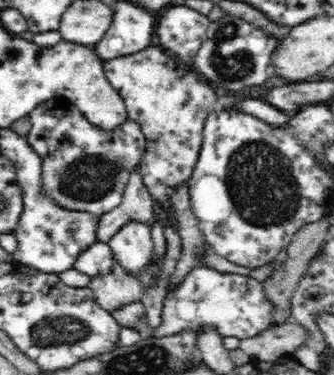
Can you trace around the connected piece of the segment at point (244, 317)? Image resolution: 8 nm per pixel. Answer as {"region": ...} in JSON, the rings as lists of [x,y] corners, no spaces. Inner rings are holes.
{"region":[[[202,266],[193,269],[173,290],[168,290],[160,325],[154,328],[148,338],[170,337],[186,328],[197,334],[201,326],[209,325],[217,329],[223,338],[234,336],[241,340],[257,336],[259,332],[276,325],[273,321],[273,303],[267,299],[259,280],[239,274],[221,273]]]}

